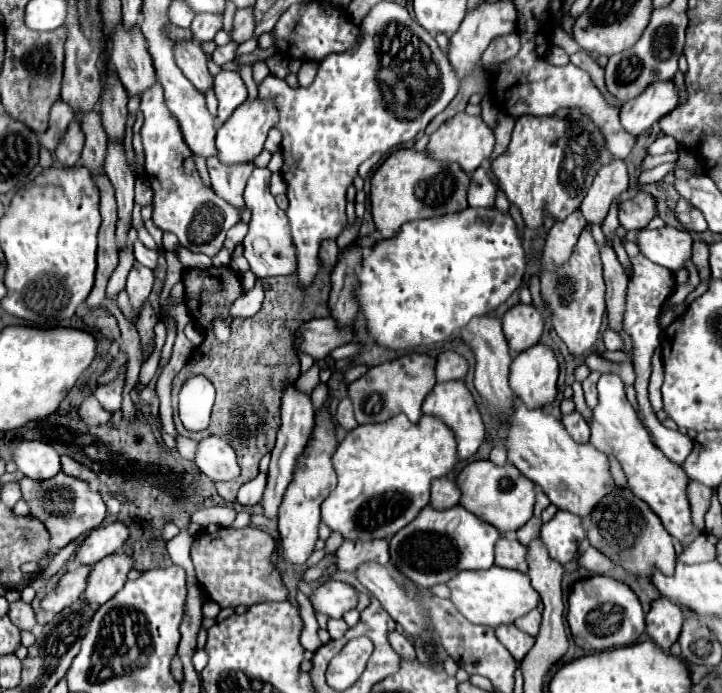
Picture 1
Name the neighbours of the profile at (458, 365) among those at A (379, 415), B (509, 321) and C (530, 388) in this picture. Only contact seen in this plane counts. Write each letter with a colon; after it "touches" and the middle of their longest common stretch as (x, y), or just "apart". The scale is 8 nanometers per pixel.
A: touches (435, 369)
B: apart
C: apart

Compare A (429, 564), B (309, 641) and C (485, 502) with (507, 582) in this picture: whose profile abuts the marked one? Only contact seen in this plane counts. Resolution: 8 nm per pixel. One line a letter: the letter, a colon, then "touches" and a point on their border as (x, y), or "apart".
A: touches (470, 569)
B: apart
C: apart

